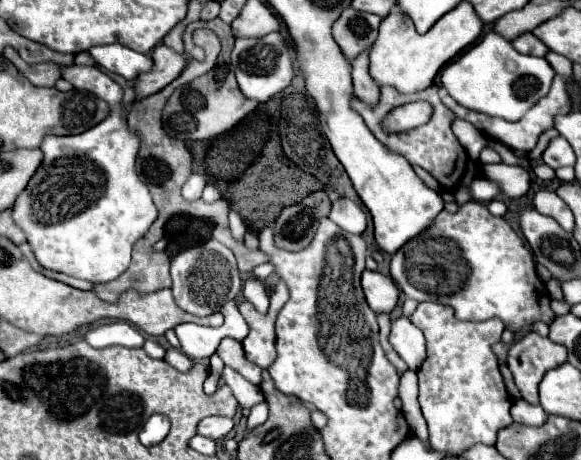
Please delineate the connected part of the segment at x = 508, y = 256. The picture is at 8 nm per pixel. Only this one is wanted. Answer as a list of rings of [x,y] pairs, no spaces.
[[[477,200],[455,214],[443,210],[425,234],[397,250],[391,258],[391,278],[407,298],[453,306],[461,320],[501,318],[511,332],[519,332],[535,322],[551,324],[557,318],[551,304],[541,302],[549,300],[549,292],[535,272],[529,246],[503,218],[489,214],[487,204]]]

